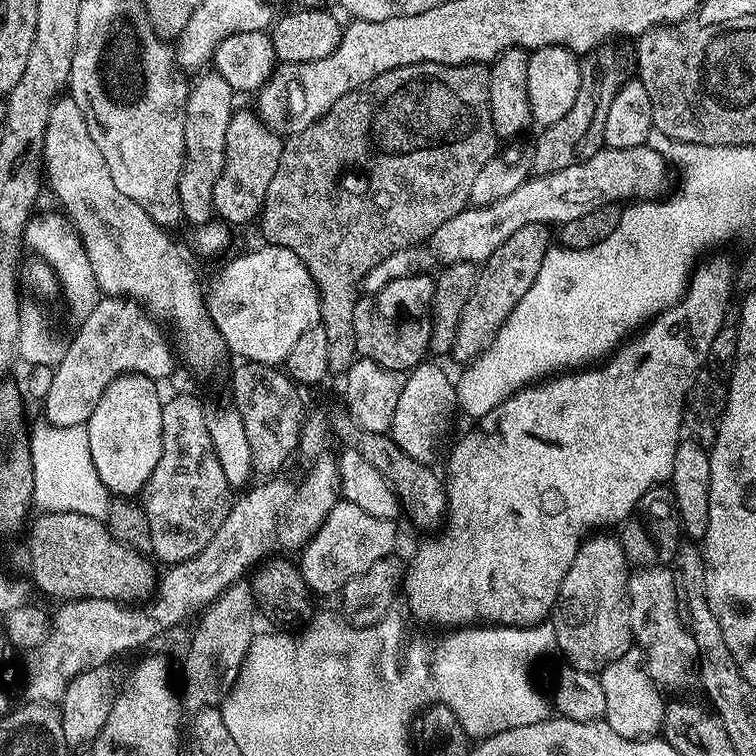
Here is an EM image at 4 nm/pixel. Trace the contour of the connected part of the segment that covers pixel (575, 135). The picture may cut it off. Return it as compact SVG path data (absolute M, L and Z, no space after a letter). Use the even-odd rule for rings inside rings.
M601 46L580 60L578 98L570 114L566 114L566 118L562 118L556 124L547 125L541 131L544 133L537 138L536 144L531 145L533 173L543 174L562 170L566 166L574 166L605 147L606 116L610 114L610 104L614 102L614 94L618 94L625 79L624 64L612 46Z

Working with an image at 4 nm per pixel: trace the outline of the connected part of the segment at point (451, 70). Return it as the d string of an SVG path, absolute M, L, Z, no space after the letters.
M411 64L410 66L402 66L390 70L386 74L382 74L378 78L374 78L369 84L363 84L358 90L354 90L350 94L346 94L342 98L338 98L338 102L334 102L334 106L326 114L322 114L322 118L318 118L318 122L314 122L310 126L306 126L306 130L302 130L298 134L287 137L284 140L284 149L278 158L278 170L274 170L274 178L270 182L270 190L266 190L266 198L264 199L263 209L258 217L258 225L264 231L264 240L270 244L277 244L286 250L290 250L298 257L299 260L306 266L306 270L312 275L312 281L316 287L320 289L320 323L319 327L326 330L326 358L330 361L328 367L329 373L343 374L358 358L356 350L356 339L354 338L354 306L358 299L358 291L356 287L364 280L364 275L367 272L372 272L377 267L383 265L386 258L390 258L390 254L394 254L403 248L410 248L419 245L419 240L427 241L439 228L446 222L450 222L450 218L454 218L458 213L464 211L470 204L470 189L474 186L475 180L478 178L482 166L486 166L486 162L490 162L490 158L496 155L498 151L498 137L494 130L494 122L490 118L490 90L488 89L488 68L482 64Z

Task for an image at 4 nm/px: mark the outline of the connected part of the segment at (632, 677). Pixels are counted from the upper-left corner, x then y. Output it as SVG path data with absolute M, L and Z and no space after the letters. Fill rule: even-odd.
M633 646L626 650L626 654L610 662L610 666L606 666L604 671L599 673L599 677L602 691L606 694L604 719L608 721L610 730L622 734L622 738L642 740L655 737L663 729L666 696L663 696L665 693L661 685L650 678L641 648Z

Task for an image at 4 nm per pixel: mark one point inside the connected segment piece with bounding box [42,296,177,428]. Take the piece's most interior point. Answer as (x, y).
(118, 338)

